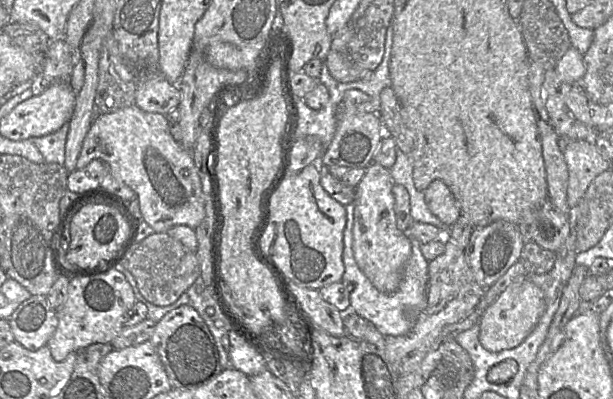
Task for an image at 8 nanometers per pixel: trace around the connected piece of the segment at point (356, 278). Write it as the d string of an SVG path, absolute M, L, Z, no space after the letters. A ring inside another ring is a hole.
M354 202L346 205L345 209L346 226L343 232L344 248L342 253L345 269L341 282L350 293L350 307L356 314L371 322L384 337L406 335L415 327L427 306L428 261L421 252L421 243L411 237L412 253L404 267L399 289L392 294L382 293L372 285L356 263L352 249Z

